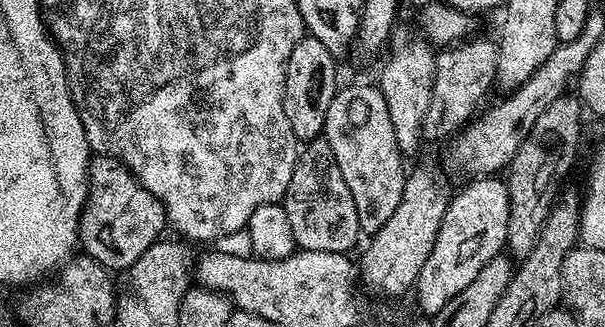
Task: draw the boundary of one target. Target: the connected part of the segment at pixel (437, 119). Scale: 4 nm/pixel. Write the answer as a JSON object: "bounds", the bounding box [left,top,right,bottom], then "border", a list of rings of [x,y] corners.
{"bounds":[421,36,497,139],"border":[[[470,36],[444,47],[434,57],[431,100],[421,125],[422,135],[426,139],[443,138],[460,131],[478,113],[477,105],[484,100],[485,93],[494,89],[497,81],[497,44],[492,37],[477,37]]]}

